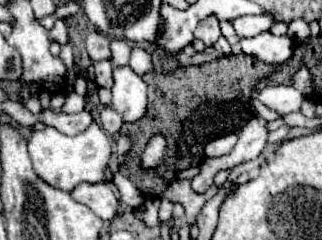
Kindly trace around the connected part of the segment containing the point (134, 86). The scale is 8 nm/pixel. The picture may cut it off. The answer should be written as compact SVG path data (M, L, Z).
M114 68L114 86L110 108L122 114L124 122L136 122L146 114L148 104L146 82L132 68Z

